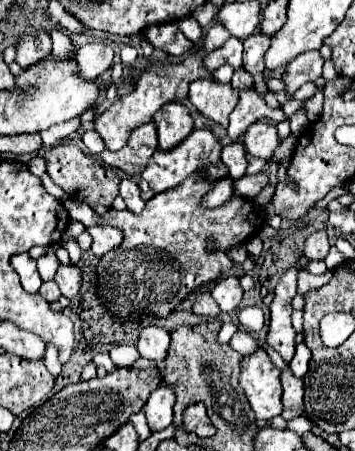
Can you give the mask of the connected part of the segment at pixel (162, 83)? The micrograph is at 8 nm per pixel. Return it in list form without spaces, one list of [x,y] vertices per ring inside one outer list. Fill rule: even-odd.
[[[212,24],[212,28],[208,30],[208,34],[204,36],[204,52],[194,52],[188,56],[188,64],[172,64],[172,66],[152,66],[150,70],[144,70],[140,72],[140,78],[138,78],[138,84],[136,84],[136,90],[120,100],[116,100],[104,114],[100,114],[100,118],[96,120],[96,132],[104,138],[106,146],[110,150],[120,150],[124,148],[128,136],[130,136],[130,130],[146,124],[146,122],[152,122],[152,116],[162,108],[162,104],[170,102],[170,100],[182,100],[186,98],[188,94],[188,84],[198,78],[208,78],[222,82],[229,83],[235,72],[234,68],[229,64],[222,65],[213,73],[208,72],[204,66],[202,66],[202,58],[206,52],[214,50],[214,48],[220,48],[226,40],[230,38],[230,32],[222,26],[222,24]]]

